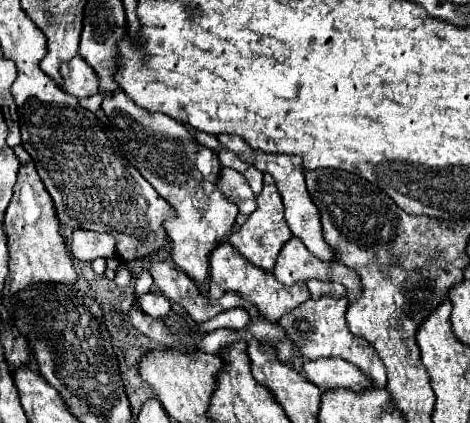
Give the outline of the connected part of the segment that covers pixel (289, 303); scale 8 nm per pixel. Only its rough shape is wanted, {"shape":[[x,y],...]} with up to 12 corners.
{"shape":[[228,241],[210,255],[208,295],[236,291],[278,321],[310,297],[250,265]]}

